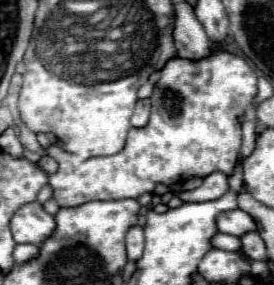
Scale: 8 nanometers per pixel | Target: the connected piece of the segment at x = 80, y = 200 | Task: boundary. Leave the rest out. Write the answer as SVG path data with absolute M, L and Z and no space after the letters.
M217 48L211 52L211 56L205 56L205 58L199 58L199 60L187 60L187 58L171 58L163 70L159 72L159 78L157 78L157 84L155 84L155 90L153 90L153 96L151 96L151 120L145 128L131 128L129 130L129 136L127 136L127 144L121 152L113 154L113 156L99 156L99 158L89 158L85 162L79 162L77 156L61 150L59 146L51 146L49 148L49 156L53 156L57 162L59 162L59 170L55 174L49 176L49 186L53 188L53 198L59 206L65 206L65 208L71 208L71 206L81 206L85 202L93 202L93 200L121 200L121 198L139 198L143 192L153 192L157 184L181 184L189 178L205 178L213 172L223 172L225 176L231 176L233 174L233 168L237 164L237 154L239 154L239 148L241 148L241 140L243 140L243 134L241 134L241 122L239 118L245 114L247 106L253 102L253 98L257 96L257 74L253 72L253 68L239 56L233 56L229 54L227 50L223 48Z

